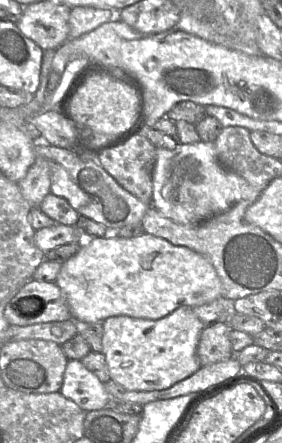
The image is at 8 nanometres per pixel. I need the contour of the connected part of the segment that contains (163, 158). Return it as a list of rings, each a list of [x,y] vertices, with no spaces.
[[[198,141],[192,144],[179,144],[174,149],[157,148],[156,162],[152,172],[151,207],[164,217],[180,224],[197,224],[228,210],[241,200],[250,198],[251,187],[247,181],[219,164],[213,142]]]

